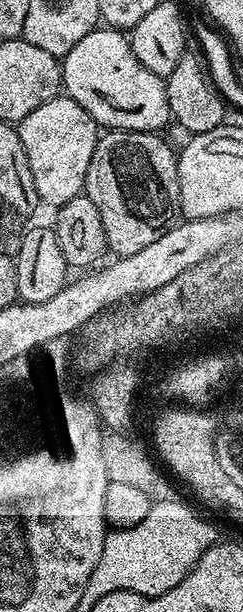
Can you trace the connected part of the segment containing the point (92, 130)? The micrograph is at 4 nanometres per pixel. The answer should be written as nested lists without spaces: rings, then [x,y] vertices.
[[[65,94],[44,102],[44,106],[36,106],[28,118],[17,121],[20,142],[24,142],[24,154],[28,154],[28,166],[32,166],[32,178],[36,182],[38,199],[43,205],[60,206],[72,198],[76,198],[86,187],[88,166],[92,162],[92,154],[96,150],[96,142],[100,135],[100,125],[90,117],[88,110]]]

